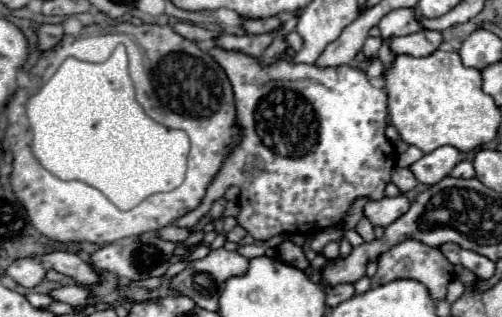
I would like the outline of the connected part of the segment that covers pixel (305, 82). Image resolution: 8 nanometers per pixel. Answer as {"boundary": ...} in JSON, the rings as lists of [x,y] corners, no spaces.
{"boundary":[[[218,47],[210,49],[210,55],[214,55],[214,59],[222,65],[222,69],[226,71],[232,89],[234,89],[234,101],[236,101],[236,125],[240,129],[240,141],[230,149],[230,153],[224,159],[222,169],[218,171],[218,175],[212,179],[210,187],[206,189],[206,195],[202,199],[202,203],[186,213],[184,217],[180,217],[176,221],[178,227],[194,227],[198,223],[198,219],[202,215],[206,215],[212,207],[212,203],[216,199],[220,199],[224,195],[224,191],[230,185],[238,185],[240,187],[240,225],[248,229],[248,233],[256,239],[256,241],[268,241],[270,237],[278,235],[278,233],[316,233],[334,225],[340,225],[344,221],[344,217],[348,215],[352,203],[358,197],[366,197],[370,201],[378,201],[384,197],[384,187],[390,181],[390,173],[394,169],[396,163],[396,151],[394,145],[388,141],[386,137],[386,127],[388,127],[388,107],[386,107],[386,91],[384,89],[376,89],[368,83],[368,79],[364,77],[364,73],[356,67],[350,65],[340,65],[340,67],[316,67],[316,65],[292,65],[288,61],[280,61],[272,67],[260,67],[260,63],[244,53],[234,53],[234,51],[224,51]]]}

